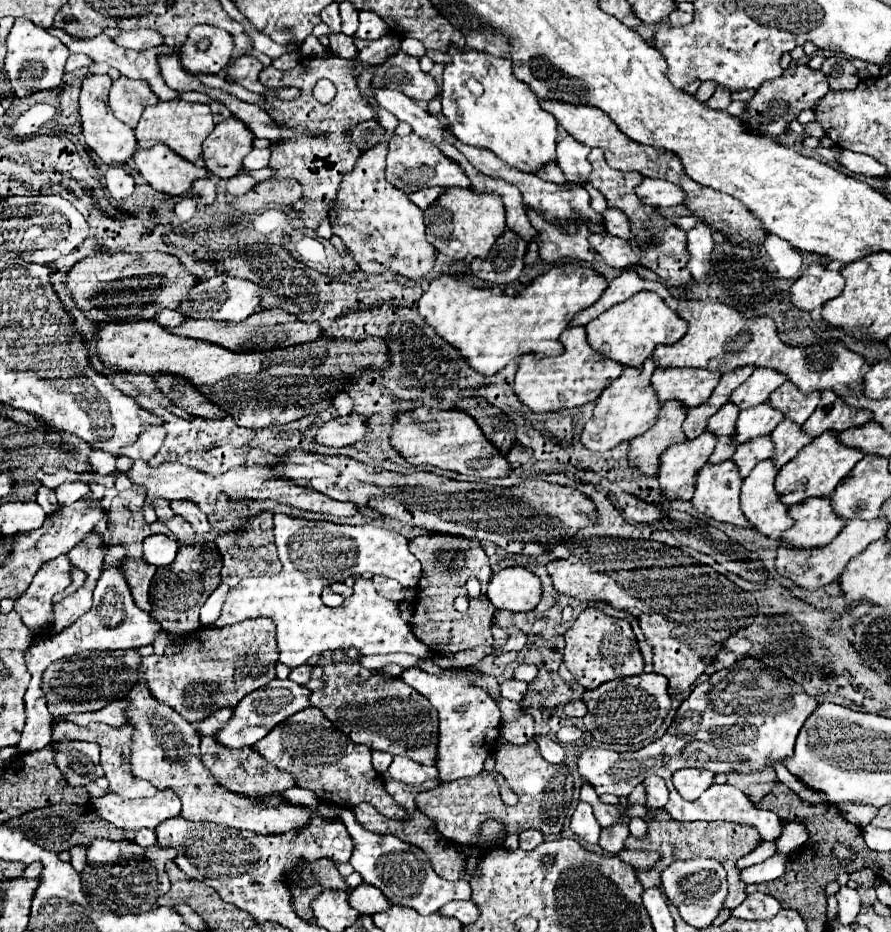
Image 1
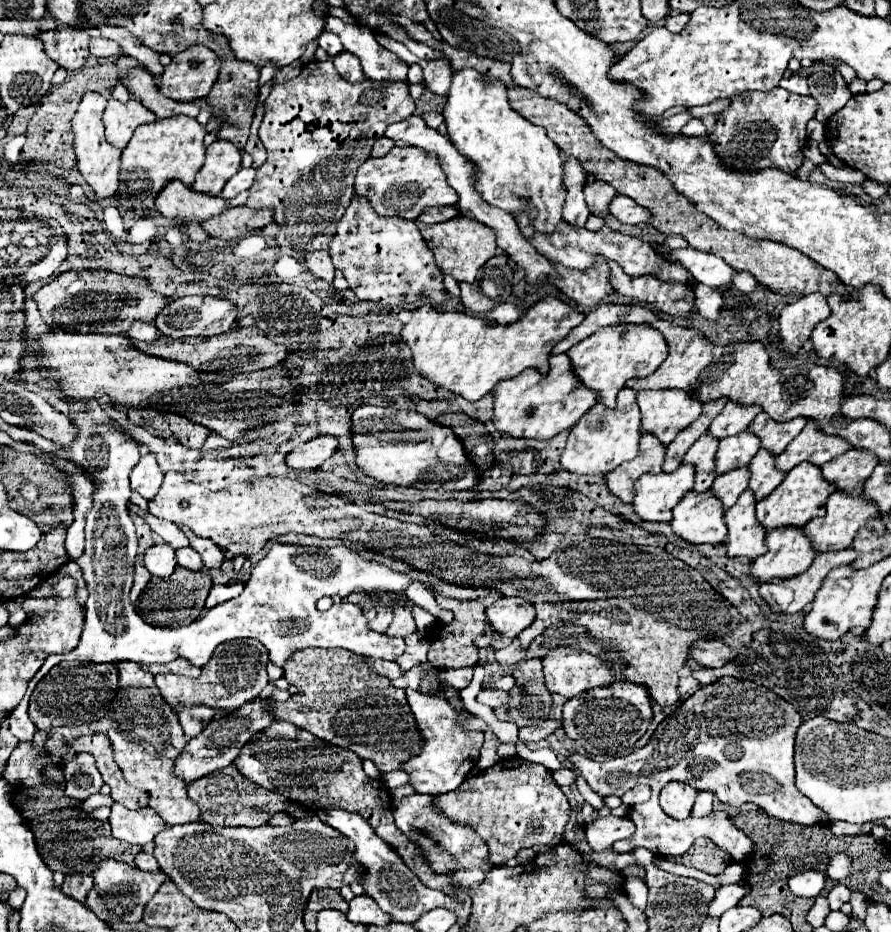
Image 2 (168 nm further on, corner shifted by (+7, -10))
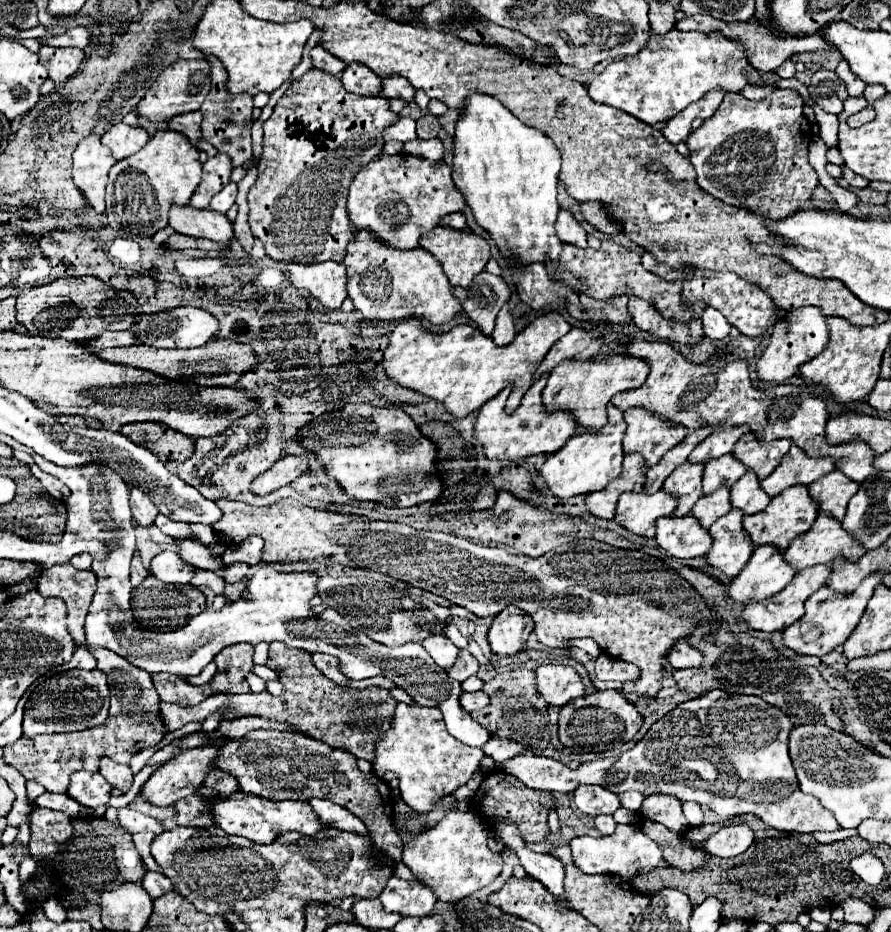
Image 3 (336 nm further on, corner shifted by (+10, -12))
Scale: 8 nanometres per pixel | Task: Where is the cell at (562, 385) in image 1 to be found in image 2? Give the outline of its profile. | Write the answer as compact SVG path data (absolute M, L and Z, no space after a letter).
M567 352L549 358L551 370L543 376L537 368L527 368L515 378L503 380L495 388L495 428L517 438L549 440L555 434L573 428L579 418L597 404L595 390L587 388L573 372Z

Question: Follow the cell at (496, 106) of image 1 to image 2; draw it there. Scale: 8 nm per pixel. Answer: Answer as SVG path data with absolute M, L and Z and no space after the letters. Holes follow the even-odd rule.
M471 68L457 70L447 92L443 118L449 130L449 140L479 168L475 188L481 196L515 214L523 236L531 236L533 230L553 232L555 224L561 220L561 208L567 196L567 190L563 188L565 172L559 148L547 138L547 132L541 126L531 124L509 106L507 86L499 80L487 80ZM519 198L533 200L539 210L535 222L529 220Z

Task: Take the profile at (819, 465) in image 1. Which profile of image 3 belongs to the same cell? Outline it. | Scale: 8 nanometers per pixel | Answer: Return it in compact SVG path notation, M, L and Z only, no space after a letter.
M792 486L792 490L784 490L784 494L780 494L780 498L772 498L770 504L766 506L766 510L762 510L760 514L754 514L752 518L744 518L744 530L750 534L750 542L754 546L770 544L770 546L778 548L780 552L784 552L792 538L810 530L816 516L818 516L816 502L812 502L808 488Z

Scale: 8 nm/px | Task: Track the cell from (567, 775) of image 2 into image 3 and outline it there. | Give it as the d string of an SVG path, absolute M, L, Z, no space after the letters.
M580 786L576 792L576 808L588 816L614 814L620 808L620 800L614 792L608 792L602 786Z

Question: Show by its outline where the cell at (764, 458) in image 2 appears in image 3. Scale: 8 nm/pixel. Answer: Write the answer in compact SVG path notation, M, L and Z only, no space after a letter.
M744 474L730 488L730 504L732 508L742 510L746 516L758 514L768 506L770 498L760 490L760 482L756 482L756 474Z

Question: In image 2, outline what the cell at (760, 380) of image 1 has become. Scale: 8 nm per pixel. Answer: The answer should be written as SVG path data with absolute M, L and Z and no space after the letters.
M727 402L723 412L711 422L709 432L715 438L725 438L725 436L733 436L739 434L741 430L745 430L751 420L759 414L761 410L757 406L741 406L735 402Z

